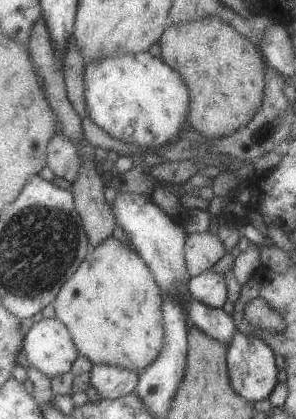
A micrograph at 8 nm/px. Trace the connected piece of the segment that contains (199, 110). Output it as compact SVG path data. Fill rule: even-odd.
M197 17L185 23L170 23L157 42L163 63L173 71L177 71L187 85L189 91L187 122L201 137L207 140L229 137L253 119L263 101L266 63L261 50L247 37L237 33L236 29L221 21L219 17Z

